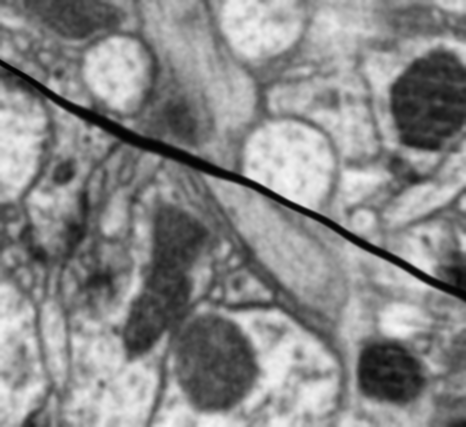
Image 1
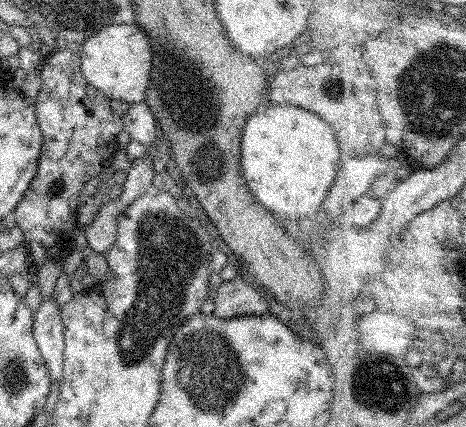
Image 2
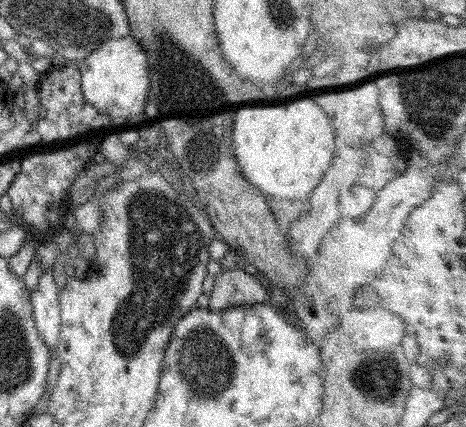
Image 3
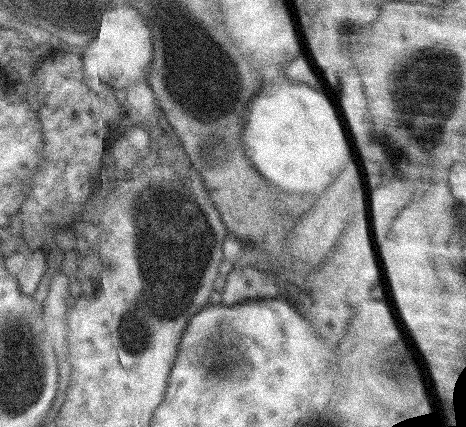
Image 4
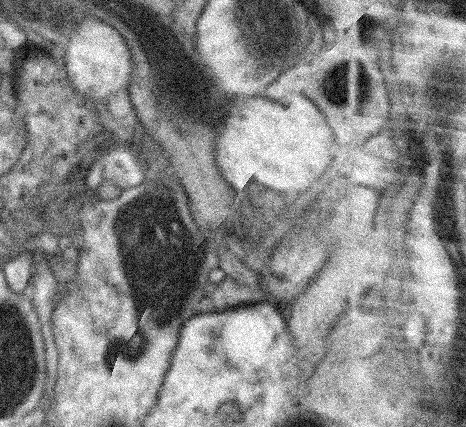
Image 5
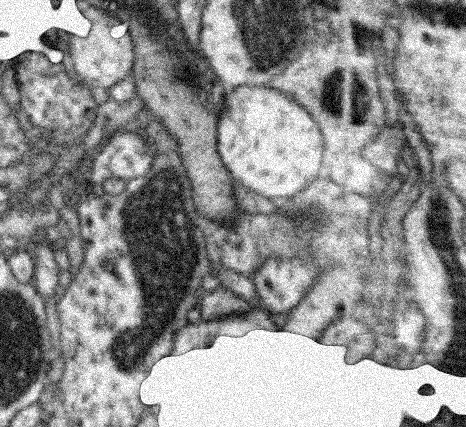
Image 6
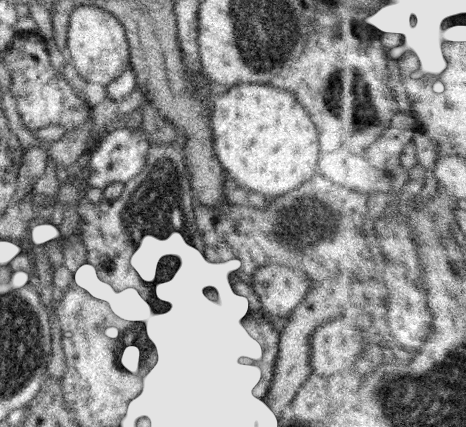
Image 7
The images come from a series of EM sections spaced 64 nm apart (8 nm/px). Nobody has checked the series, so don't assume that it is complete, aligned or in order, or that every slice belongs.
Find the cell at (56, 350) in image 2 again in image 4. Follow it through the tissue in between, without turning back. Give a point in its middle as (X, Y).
(55, 309)

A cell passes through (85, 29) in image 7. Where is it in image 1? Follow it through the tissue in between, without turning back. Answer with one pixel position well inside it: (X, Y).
(120, 72)

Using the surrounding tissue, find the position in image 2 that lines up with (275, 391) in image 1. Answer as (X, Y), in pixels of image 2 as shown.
(269, 402)

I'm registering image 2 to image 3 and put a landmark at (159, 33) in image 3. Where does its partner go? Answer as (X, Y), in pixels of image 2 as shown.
(156, 20)

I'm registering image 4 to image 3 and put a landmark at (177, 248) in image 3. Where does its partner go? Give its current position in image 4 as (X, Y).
(189, 246)

